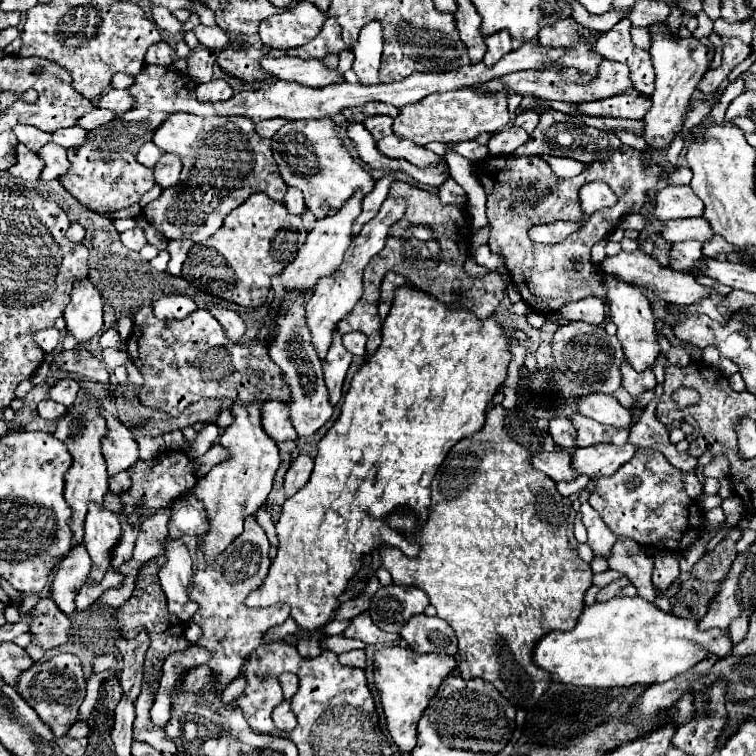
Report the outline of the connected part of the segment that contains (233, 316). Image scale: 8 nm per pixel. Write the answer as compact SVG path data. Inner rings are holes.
M213 305L209 311L221 323L221 327L223 327L223 331L225 331L225 335L227 335L229 341L237 343L243 337L243 333L245 333L245 321L235 311L225 309L221 305Z

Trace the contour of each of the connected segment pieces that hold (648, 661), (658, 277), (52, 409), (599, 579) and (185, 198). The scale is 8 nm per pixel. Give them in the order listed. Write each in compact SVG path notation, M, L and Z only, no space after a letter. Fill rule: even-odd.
M613 597L583 609L575 629L553 631L537 647L533 661L551 673L553 681L583 687L633 687L665 683L709 655L723 659L733 649L733 641L719 629L701 631L695 619L681 619L659 611L641 597Z
M637 249L633 253L621 251L615 257L605 257L605 261L601 263L601 269L607 275L617 275L625 283L631 283L631 285L637 285L637 287L647 287L649 291L655 291L655 297L661 299L661 301L665 301L665 303L669 303L669 305L687 307L687 305L693 305L697 301L703 301L705 297L709 297L717 305L723 303L723 297L713 287L699 285L691 273L683 273L683 271L679 273L679 271L673 271L671 267L659 265L653 257L645 255L641 249Z
M43 399L37 405L37 413L39 413L39 417L43 417L47 421L55 421L55 419L61 419L67 413L67 407L61 405L61 403L55 403L51 399Z
M607 569L607 571L603 571L603 573L595 573L593 583L599 585L599 587L605 587L605 585L609 585L611 581L615 581L615 579L619 579L619 577L623 577L623 573L613 571L613 569Z
M173 113L173 117L167 117L161 123L161 129L157 129L153 143L161 151L177 153L183 161L179 183L165 189L159 199L143 207L143 217L167 239L191 239L195 243L205 241L223 225L223 219L253 193L267 193L269 199L283 203L287 185L281 181L279 169L271 155L271 139L259 137L255 123L245 117L197 117L189 113Z

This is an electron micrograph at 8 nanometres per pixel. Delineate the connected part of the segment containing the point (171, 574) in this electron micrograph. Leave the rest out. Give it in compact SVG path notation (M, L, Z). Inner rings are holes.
M171 539L165 541L165 565L159 569L159 581L167 595L169 611L175 613L181 621L191 621L197 603L189 599L187 587L191 585L191 555L183 543L183 539Z

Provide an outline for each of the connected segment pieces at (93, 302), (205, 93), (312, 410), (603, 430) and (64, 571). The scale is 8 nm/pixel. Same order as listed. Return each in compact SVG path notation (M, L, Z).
M89 277L77 281L71 293L71 303L63 313L67 331L77 339L77 345L87 343L103 327L103 301Z
M213 79L209 83L197 85L197 99L201 103L213 103L213 101L225 101L233 95L233 89L223 79Z
M305 303L293 305L279 321L279 333L273 345L269 347L269 357L281 367L285 373L285 381L291 387L293 401L289 403L289 419L299 437L311 437L317 429L321 429L333 415L333 407L327 397L327 387L323 381L323 363L317 357L317 351L311 345L311 333L305 323Z
M575 413L571 421L577 431L577 445L579 447L589 447L589 445L597 445L597 443L613 443L613 445L627 443L629 429L619 429L619 431L607 429L605 425L591 421L591 419L583 417L581 413Z
M83 545L71 549L69 557L63 557L57 567L49 597L67 617L75 613L73 597L77 595L77 585L81 585L81 581L87 581L89 569L91 569L91 559Z

